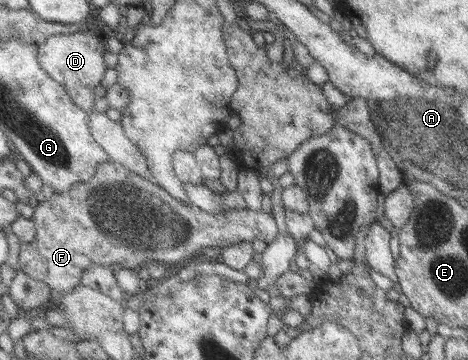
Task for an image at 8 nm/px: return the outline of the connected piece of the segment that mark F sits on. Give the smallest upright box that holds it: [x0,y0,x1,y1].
[18,160,278,306]

